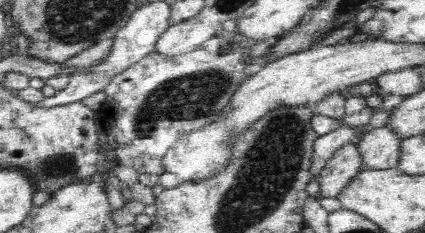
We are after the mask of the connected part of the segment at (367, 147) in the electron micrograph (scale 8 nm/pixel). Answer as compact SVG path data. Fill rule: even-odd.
M394 127L371 129L359 141L365 168L391 169L399 165L401 146L406 139Z

